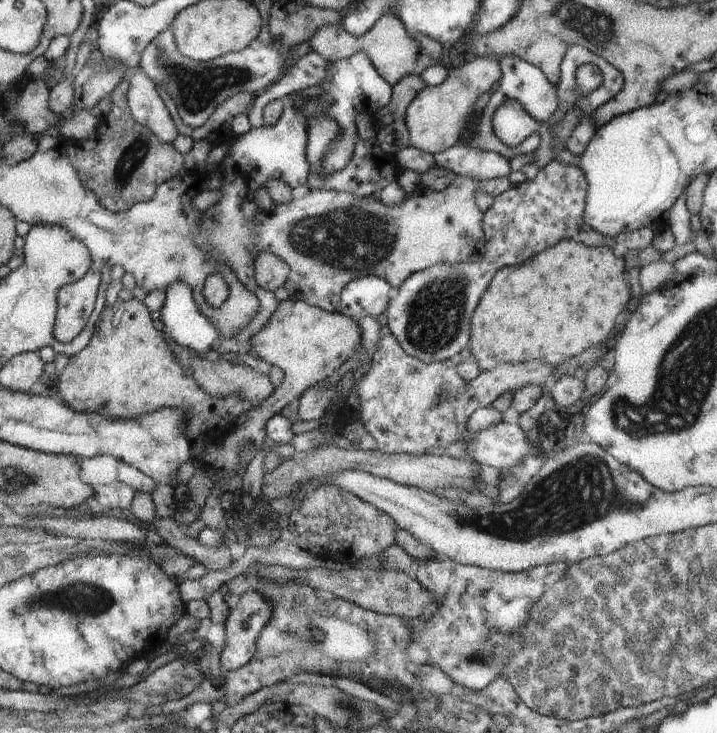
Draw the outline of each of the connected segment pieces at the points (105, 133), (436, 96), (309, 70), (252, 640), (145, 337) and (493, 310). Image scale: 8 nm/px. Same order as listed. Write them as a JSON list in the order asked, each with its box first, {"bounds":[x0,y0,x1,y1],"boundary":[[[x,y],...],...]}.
[{"bounds":[65,79,184,212],"boundary":[[[122,79],[120,84],[111,92],[111,111],[108,116],[99,117],[94,138],[86,140],[65,140],[68,160],[76,170],[76,174],[82,186],[94,193],[96,200],[106,210],[112,212],[126,212],[139,202],[148,202],[154,198],[156,188],[164,182],[172,180],[180,169],[183,169],[184,156],[174,148],[173,144],[162,142],[149,128],[136,122],[132,116],[127,103],[127,90],[129,84],[127,79]]]},{"bounds":[405,57,501,155],"boundary":[[[476,57],[464,62],[460,68],[451,69],[448,78],[442,84],[420,90],[405,112],[405,124],[410,134],[409,146],[433,155],[453,147],[461,136],[471,129],[476,100],[488,90],[492,90],[492,86],[501,76],[497,60]]]},{"bounds":[247,51,328,128],"boundary":[[[314,51],[296,62],[291,61],[288,74],[283,79],[280,78],[278,82],[255,95],[253,105],[247,113],[251,128],[264,125],[262,110],[268,102],[285,99],[287,95],[298,93],[308,86],[320,86],[326,80],[326,68],[328,68],[328,62]]]},{"bounds":[222,592,272,673],"boundary":[[[258,592],[242,594],[224,624],[226,644],[222,654],[225,673],[238,670],[256,657],[256,640],[272,618],[272,602]]]},{"bounds":[58,298,248,461],"boundary":[[[137,298],[129,301],[119,299],[112,306],[106,305],[89,344],[76,356],[69,357],[66,368],[58,377],[60,396],[64,398],[65,405],[73,411],[98,413],[104,417],[122,420],[138,418],[164,408],[182,410],[186,418],[186,438],[190,440],[192,453],[201,461],[203,451],[212,444],[218,444],[230,432],[236,418],[244,413],[248,406],[238,396],[226,398],[208,396],[202,388],[198,388],[193,377],[186,374],[186,370],[174,358],[174,354],[168,350],[168,343],[152,322],[150,311]]]},{"bounds":[470,239,630,371],"boundary":[[[564,239],[552,248],[537,254],[530,268],[544,280],[544,288],[538,296],[524,294],[524,296],[508,296],[510,302],[502,296],[502,269],[494,274],[486,292],[482,294],[474,314],[470,320],[471,356],[475,358],[482,371],[496,368],[497,364],[524,364],[532,360],[540,360],[544,364],[557,366],[573,356],[595,347],[598,352],[600,342],[608,338],[614,330],[618,314],[628,308],[630,301],[630,286],[625,272],[625,260],[616,258],[611,248],[588,247],[574,239]]]}]

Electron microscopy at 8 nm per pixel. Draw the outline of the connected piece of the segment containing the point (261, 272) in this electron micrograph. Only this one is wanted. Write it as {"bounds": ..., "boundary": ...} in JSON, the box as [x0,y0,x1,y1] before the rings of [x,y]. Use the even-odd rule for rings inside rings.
{"bounds":[254,252,290,293],"boundary":[[[272,252],[257,253],[254,260],[254,280],[260,288],[276,293],[278,288],[284,286],[289,274],[290,268],[282,258]]]}

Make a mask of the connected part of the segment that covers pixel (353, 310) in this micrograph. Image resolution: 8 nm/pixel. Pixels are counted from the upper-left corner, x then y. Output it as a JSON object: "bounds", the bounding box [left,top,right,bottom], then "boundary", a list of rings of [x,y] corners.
{"bounds":[338,276,393,319],"boundary":[[[379,276],[355,278],[342,288],[338,311],[352,319],[361,314],[378,317],[386,310],[393,292],[390,284]]]}

